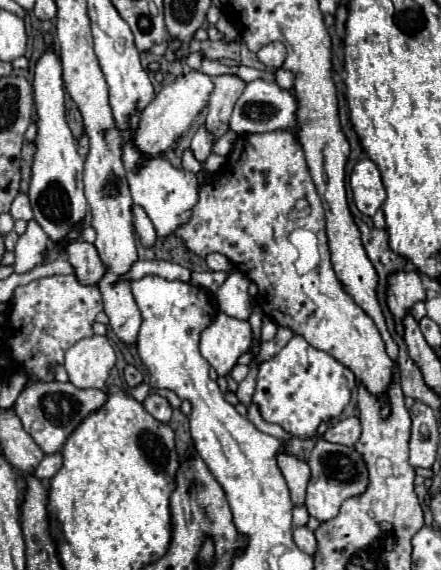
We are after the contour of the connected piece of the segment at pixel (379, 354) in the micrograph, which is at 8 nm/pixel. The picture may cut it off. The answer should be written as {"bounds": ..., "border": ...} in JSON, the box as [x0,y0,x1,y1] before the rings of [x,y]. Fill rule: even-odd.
{"bounds":[174,130,394,418],"border":[[[284,130],[266,134],[242,134],[236,138],[234,148],[226,156],[226,162],[220,166],[220,170],[210,176],[214,178],[200,184],[200,198],[198,204],[192,208],[190,220],[184,226],[178,226],[174,234],[184,242],[186,250],[196,256],[204,258],[212,252],[224,254],[234,268],[238,268],[258,286],[256,300],[264,316],[274,320],[278,326],[292,328],[294,334],[302,336],[310,346],[334,356],[340,364],[350,368],[358,384],[362,384],[368,392],[374,392],[374,396],[382,398],[382,418],[390,416],[390,404],[386,404],[386,388],[390,388],[390,380],[394,380],[394,360],[386,356],[386,348],[374,320],[370,320],[370,316],[366,316],[366,312],[362,312],[362,308],[354,304],[352,296],[336,278],[330,262],[324,208],[310,178],[302,146],[294,140],[290,132]],[[294,228],[308,228],[320,240],[320,266],[316,266],[308,274],[298,274],[298,270],[294,268],[294,262],[300,258],[298,248],[288,242],[288,234]]]}

